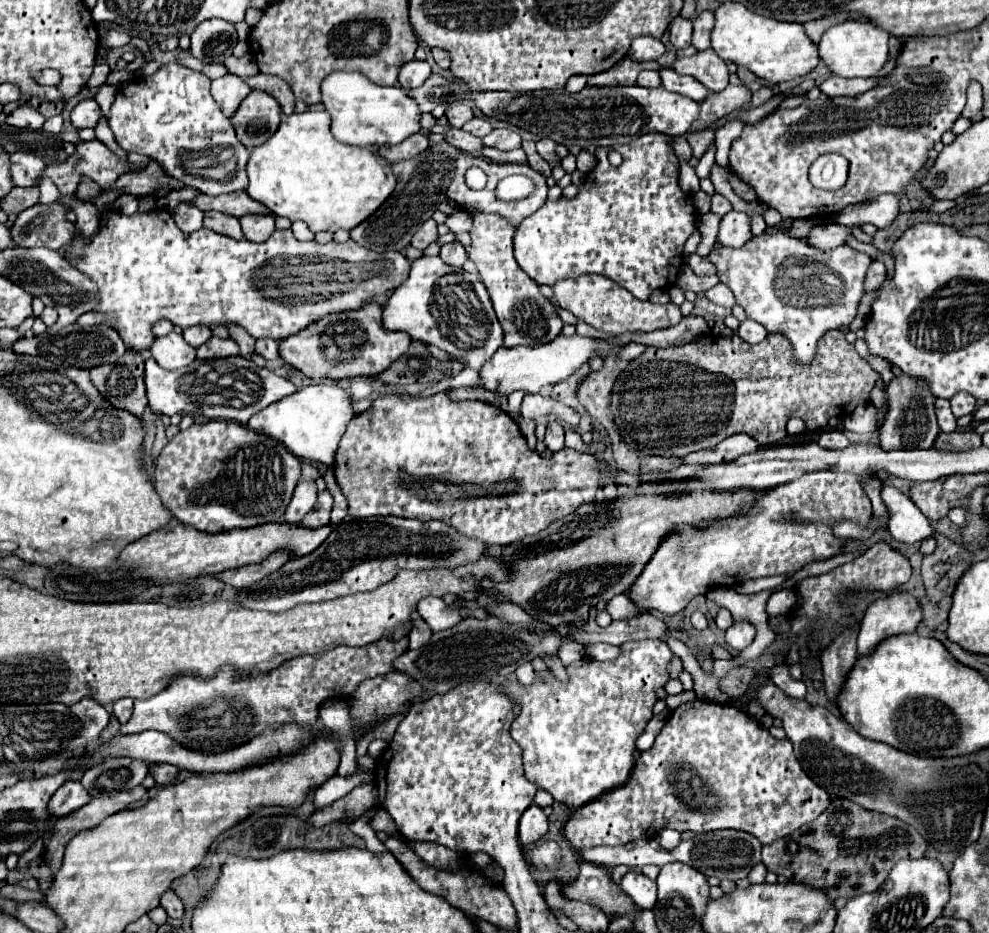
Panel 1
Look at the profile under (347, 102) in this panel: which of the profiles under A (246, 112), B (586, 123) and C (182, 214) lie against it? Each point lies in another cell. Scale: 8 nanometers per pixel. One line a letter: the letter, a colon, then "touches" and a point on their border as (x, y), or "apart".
A: apart
B: touches (412, 99)
C: apart

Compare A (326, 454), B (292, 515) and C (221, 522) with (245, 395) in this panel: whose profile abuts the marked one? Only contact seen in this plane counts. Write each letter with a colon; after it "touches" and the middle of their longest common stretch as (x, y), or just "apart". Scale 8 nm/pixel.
A: touches (271, 404)
B: apart
C: touches (230, 420)

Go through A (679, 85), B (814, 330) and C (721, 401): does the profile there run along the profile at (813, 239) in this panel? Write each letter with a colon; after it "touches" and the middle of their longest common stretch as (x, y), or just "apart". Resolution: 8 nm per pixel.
A: apart
B: touches (820, 248)
C: apart

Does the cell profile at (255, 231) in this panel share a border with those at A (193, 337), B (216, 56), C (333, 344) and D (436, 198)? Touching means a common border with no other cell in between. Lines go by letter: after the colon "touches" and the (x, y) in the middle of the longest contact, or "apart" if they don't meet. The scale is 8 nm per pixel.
A: apart
B: apart
C: apart
D: apart

